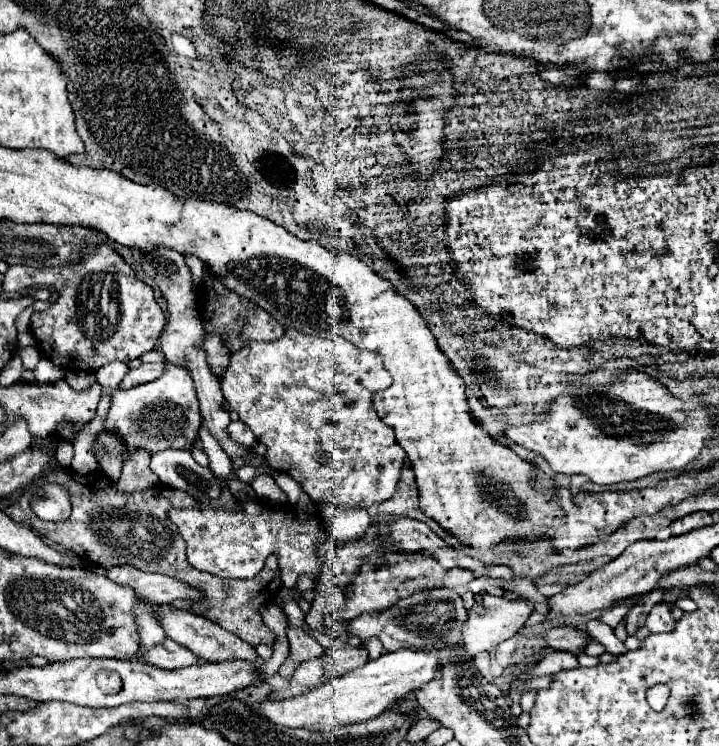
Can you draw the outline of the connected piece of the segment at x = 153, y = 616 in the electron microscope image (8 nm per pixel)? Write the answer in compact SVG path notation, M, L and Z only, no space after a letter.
M143 601L137 603L134 616L140 636L140 648L136 657L140 662L145 663L143 652L148 650L148 648L152 648L152 646L156 646L156 644L160 644L166 638L166 634L160 626L157 613L153 610L153 606L150 603Z

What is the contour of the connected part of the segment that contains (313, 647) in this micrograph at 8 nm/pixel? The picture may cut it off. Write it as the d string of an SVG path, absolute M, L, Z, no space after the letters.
M288 622L288 642L290 642L288 660L286 660L286 662L280 666L280 670L278 670L278 674L280 674L282 678L292 678L294 670L296 670L302 662L306 662L306 660L310 660L310 658L318 658L318 656L322 656L322 652L324 652L324 648L322 648L308 632L292 626L290 622Z

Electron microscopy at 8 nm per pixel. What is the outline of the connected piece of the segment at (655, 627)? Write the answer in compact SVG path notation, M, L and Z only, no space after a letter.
M656 604L646 618L646 628L650 632L668 632L668 630L674 630L674 624L676 620L666 604Z

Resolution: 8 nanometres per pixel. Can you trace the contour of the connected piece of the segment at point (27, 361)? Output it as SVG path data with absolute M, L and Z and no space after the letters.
M28 346L19 350L23 366L34 369L36 364L43 358L42 352L36 346Z

